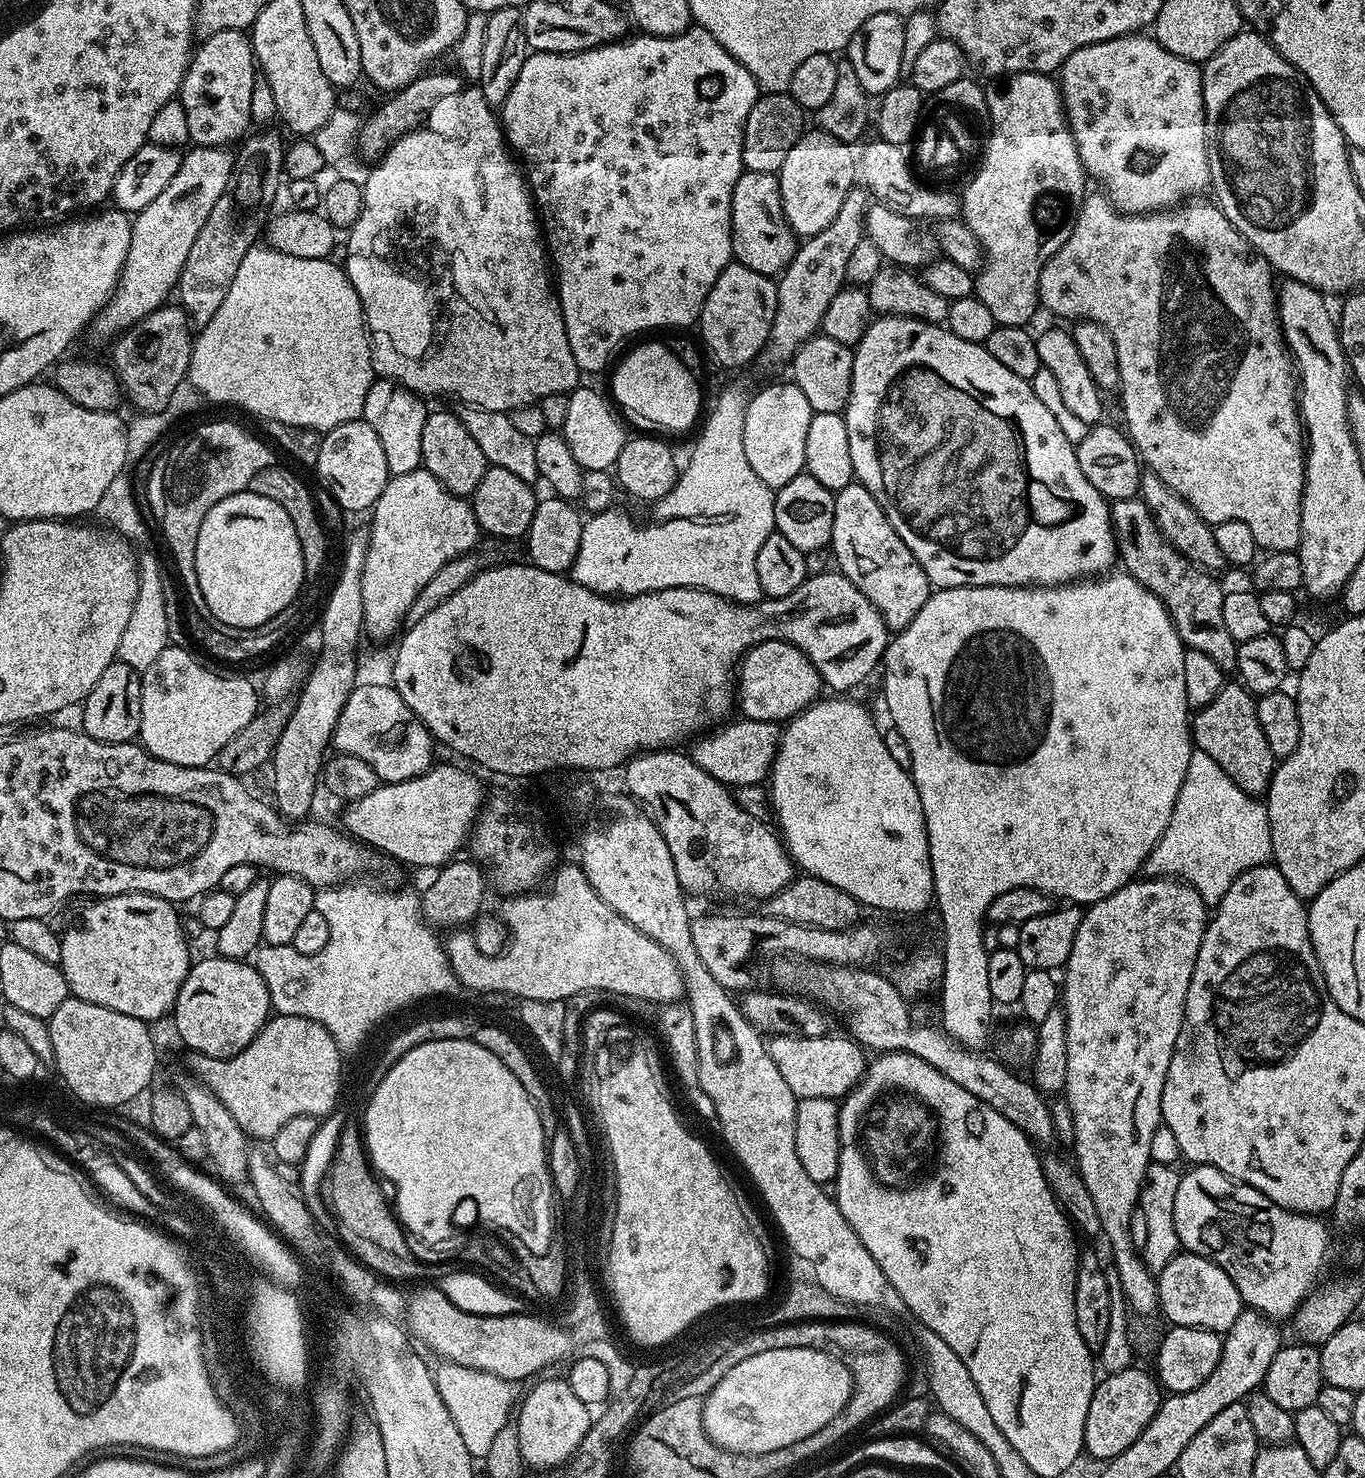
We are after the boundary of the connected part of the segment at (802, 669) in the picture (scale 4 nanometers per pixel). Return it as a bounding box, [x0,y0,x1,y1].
[738,640,821,722]

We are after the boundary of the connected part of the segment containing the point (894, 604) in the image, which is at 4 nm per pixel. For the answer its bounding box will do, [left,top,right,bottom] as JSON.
[830,482,930,630]

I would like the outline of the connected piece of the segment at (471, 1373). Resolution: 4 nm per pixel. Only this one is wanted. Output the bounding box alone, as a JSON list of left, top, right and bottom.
[434,1361,516,1458]

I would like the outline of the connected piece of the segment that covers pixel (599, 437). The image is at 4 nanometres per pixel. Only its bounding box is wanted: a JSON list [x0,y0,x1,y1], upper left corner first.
[562,387,626,472]

